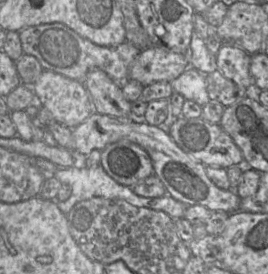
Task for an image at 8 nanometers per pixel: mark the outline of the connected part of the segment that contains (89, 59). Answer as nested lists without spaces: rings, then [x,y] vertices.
[[[57,22],[30,26],[18,33],[23,53],[34,56],[43,70],[50,70],[82,82],[91,69],[98,68],[104,71],[115,83],[122,85],[129,80],[130,66],[141,52],[140,49],[127,41],[110,47],[96,45],[63,23]]]

